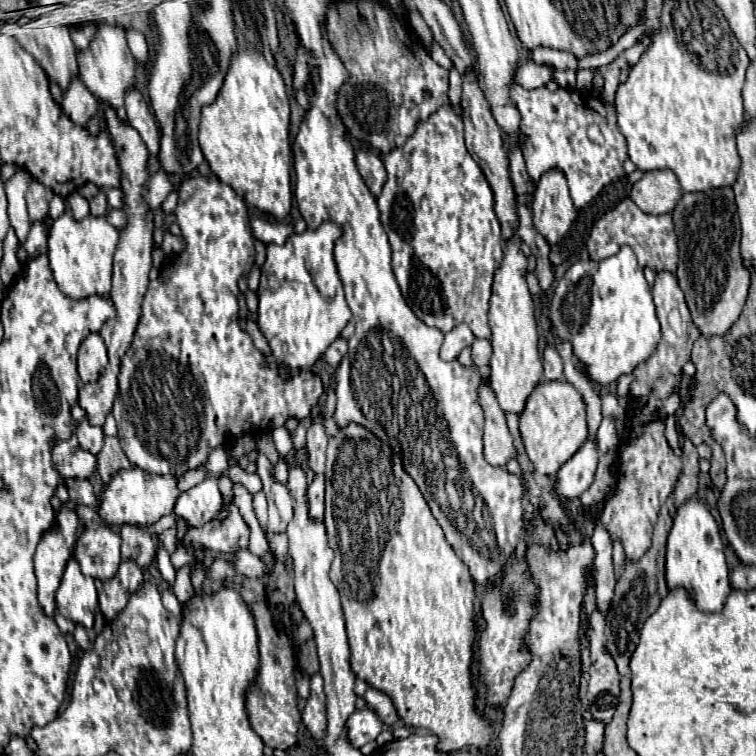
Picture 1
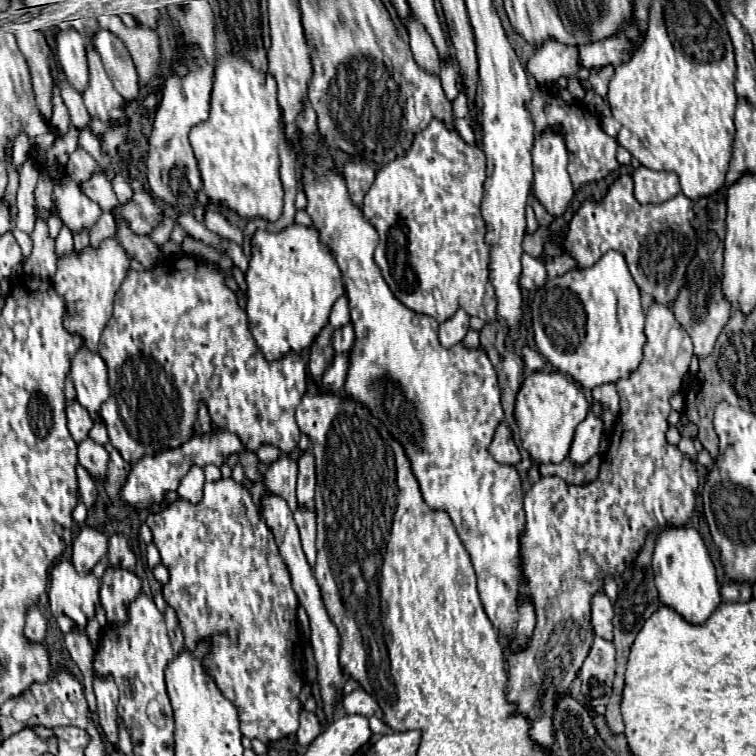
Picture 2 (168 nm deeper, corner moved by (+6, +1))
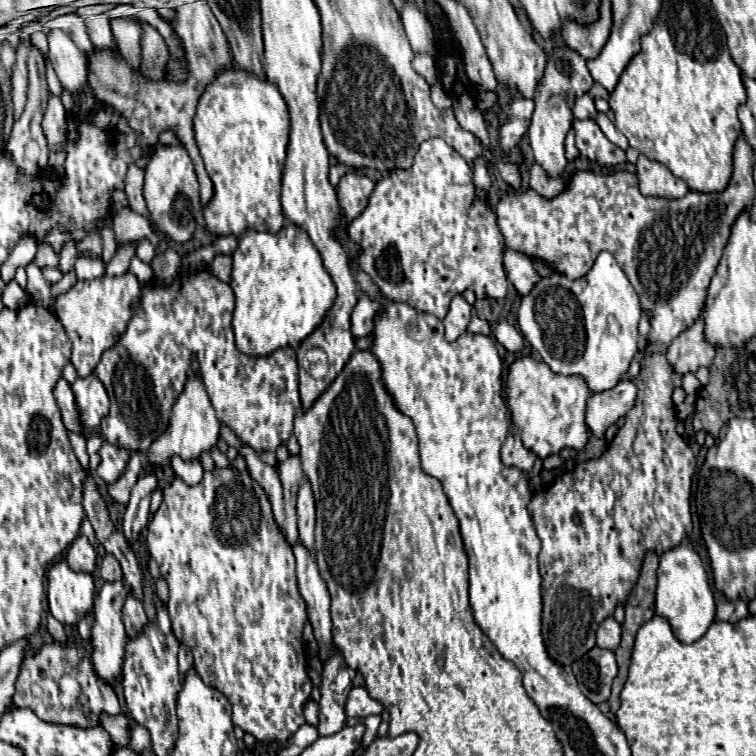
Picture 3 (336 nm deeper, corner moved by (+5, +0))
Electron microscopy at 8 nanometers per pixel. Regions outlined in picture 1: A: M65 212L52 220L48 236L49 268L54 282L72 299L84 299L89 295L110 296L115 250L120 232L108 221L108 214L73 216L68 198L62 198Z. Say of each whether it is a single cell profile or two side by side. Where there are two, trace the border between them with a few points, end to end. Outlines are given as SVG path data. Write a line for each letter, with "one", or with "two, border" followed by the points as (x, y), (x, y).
A: one

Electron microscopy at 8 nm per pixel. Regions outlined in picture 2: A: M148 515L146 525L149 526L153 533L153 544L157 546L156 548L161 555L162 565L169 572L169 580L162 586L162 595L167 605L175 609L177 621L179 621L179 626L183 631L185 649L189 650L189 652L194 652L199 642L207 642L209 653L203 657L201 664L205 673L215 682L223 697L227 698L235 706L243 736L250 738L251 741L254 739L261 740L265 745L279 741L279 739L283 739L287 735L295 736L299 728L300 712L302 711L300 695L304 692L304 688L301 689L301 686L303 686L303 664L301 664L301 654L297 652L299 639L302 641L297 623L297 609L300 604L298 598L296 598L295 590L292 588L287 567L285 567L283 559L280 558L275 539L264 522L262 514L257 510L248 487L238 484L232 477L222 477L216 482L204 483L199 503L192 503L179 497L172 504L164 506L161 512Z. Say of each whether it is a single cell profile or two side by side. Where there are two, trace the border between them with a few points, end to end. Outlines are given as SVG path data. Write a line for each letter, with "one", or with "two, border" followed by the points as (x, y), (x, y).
A: one

